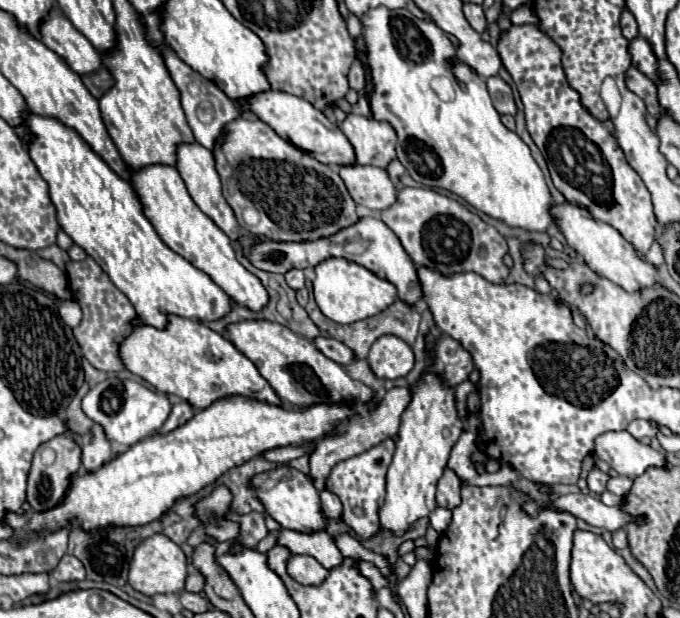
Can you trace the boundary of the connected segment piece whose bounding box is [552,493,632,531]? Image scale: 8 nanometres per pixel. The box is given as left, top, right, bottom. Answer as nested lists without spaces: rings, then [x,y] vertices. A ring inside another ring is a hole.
[[[564,495],[552,501],[552,505],[560,511],[568,511],[574,517],[584,519],[588,525],[596,525],[606,531],[616,531],[618,527],[626,527],[628,521],[632,521],[630,515],[626,515],[620,507],[608,507],[594,495]]]

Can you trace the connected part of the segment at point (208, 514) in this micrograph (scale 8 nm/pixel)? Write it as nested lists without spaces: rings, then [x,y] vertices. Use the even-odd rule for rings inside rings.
[[[216,487],[208,497],[200,499],[196,505],[196,515],[206,527],[208,537],[216,541],[234,541],[236,539],[236,523],[226,519],[230,511],[232,493],[226,487]]]

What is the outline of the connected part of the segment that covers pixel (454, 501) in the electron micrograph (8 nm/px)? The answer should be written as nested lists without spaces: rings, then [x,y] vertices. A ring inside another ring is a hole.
[[[444,469],[444,475],[438,481],[438,491],[436,491],[436,505],[454,509],[460,503],[460,479],[452,469]]]

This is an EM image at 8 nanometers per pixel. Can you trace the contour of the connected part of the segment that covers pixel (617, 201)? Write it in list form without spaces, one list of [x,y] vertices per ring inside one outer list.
[[[512,25],[502,33],[498,53],[518,85],[526,127],[548,163],[554,187],[570,203],[586,207],[594,219],[612,225],[636,249],[636,255],[644,257],[656,235],[650,193],[616,145],[612,123],[600,123],[588,115],[576,91],[568,87],[556,43],[536,25]]]

